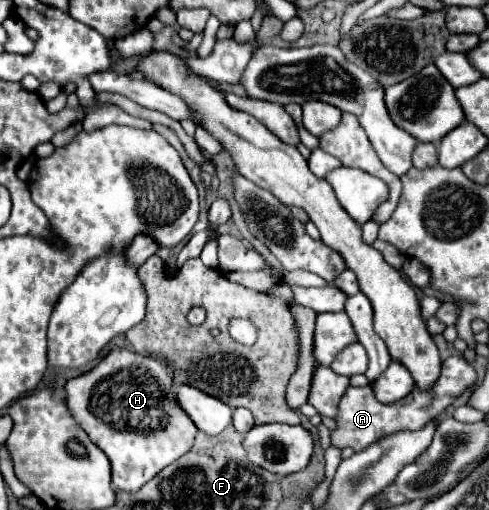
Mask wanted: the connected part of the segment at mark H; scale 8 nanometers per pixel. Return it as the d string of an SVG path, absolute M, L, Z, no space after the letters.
M113 349L93 371L67 381L65 403L75 421L89 435L89 439L93 439L93 443L99 445L101 451L109 457L113 487L135 493L147 481L151 481L163 467L171 465L191 449L197 427L187 415L183 415L181 407L175 401L175 395L171 393L171 387L171 373L161 361L131 353L127 349Z

